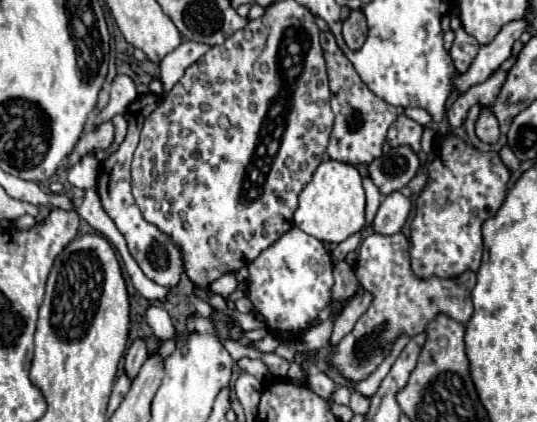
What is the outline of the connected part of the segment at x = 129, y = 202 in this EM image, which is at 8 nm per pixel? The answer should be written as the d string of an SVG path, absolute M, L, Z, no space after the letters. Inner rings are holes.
M146 93L146 95L138 95L138 99L134 103L130 103L128 111L126 111L126 119L128 119L128 133L124 143L120 145L120 149L110 155L106 161L102 161L100 165L100 175L98 175L98 195L102 201L104 211L110 215L110 219L116 223L118 231L124 235L128 251L132 253L132 257L136 259L136 263L140 265L142 273L152 279L158 285L164 287L176 287L180 283L180 277L184 273L184 259L182 259L182 251L180 247L166 235L162 233L156 225L148 223L142 217L142 211L138 209L134 197L132 197L132 187L130 187L130 163L134 157L134 151L138 147L138 139L140 139L140 129L144 119L158 107L160 97L154 93Z

